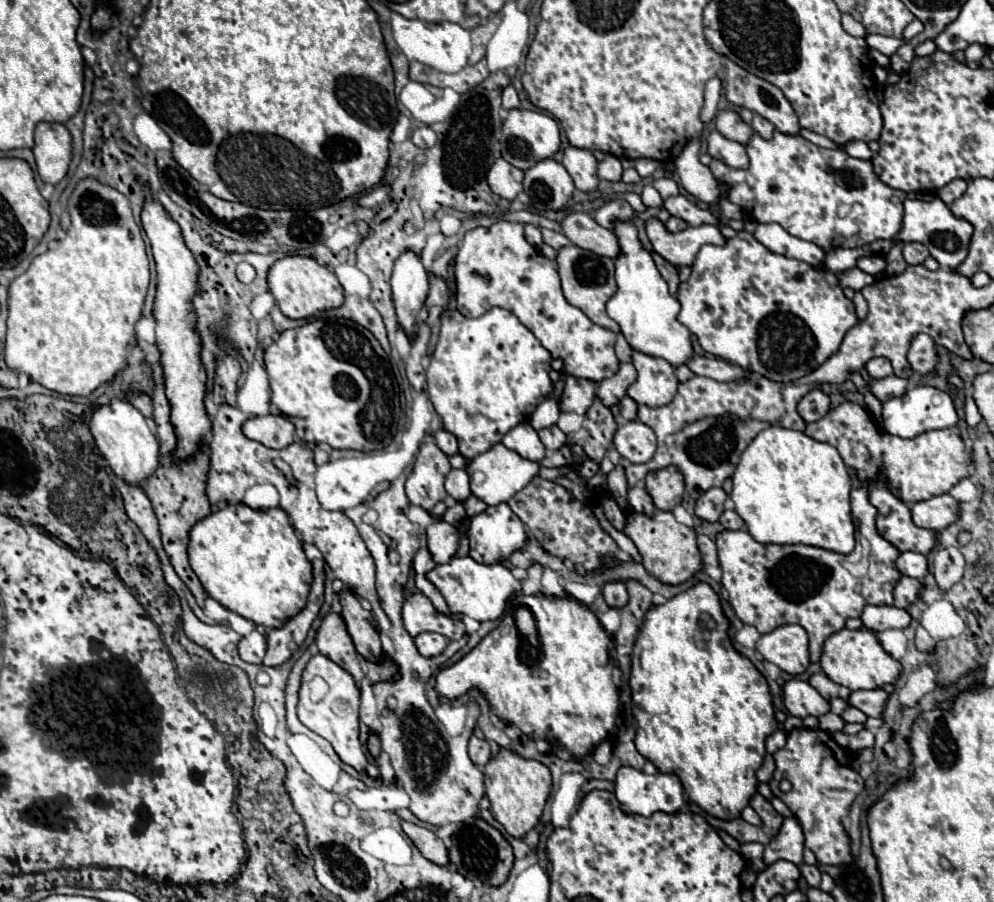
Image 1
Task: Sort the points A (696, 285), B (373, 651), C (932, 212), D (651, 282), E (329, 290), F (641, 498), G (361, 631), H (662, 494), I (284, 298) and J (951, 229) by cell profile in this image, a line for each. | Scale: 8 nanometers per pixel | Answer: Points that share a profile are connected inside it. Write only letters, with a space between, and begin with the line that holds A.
A
B G
C J
D
E I
F
H

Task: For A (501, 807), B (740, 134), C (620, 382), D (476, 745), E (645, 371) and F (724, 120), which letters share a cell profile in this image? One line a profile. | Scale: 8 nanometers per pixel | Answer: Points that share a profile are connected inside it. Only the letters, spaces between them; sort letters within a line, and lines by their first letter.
A
B F
C
D
E

